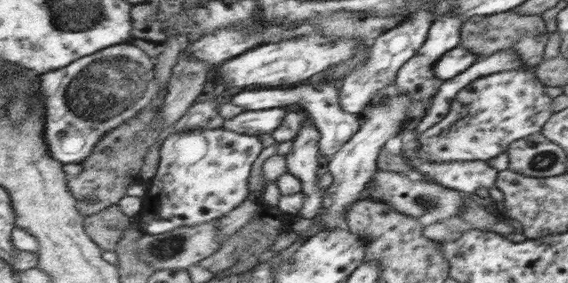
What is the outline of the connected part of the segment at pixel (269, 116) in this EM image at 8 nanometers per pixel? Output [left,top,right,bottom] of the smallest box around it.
[222,108,291,135]

